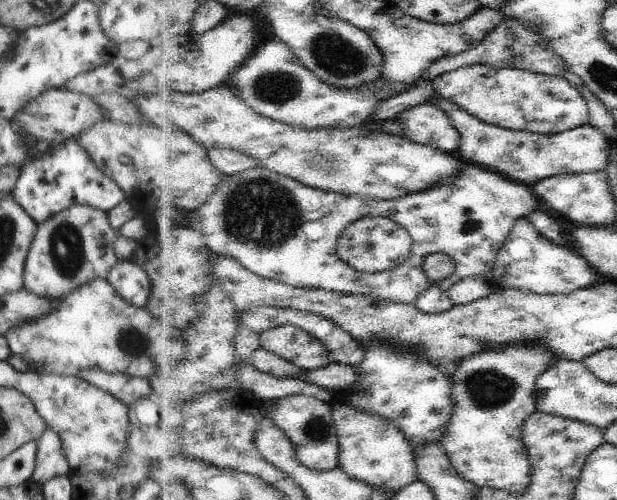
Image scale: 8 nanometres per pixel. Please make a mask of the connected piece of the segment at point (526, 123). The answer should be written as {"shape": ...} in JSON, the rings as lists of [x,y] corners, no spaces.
{"shape":[[[473,64],[446,73],[435,81],[439,95],[471,115],[490,124],[553,135],[591,124],[590,103],[563,76],[542,74],[522,68]]]}

